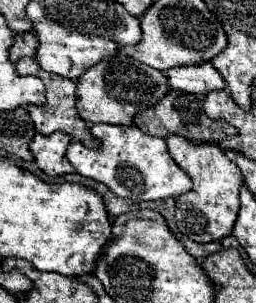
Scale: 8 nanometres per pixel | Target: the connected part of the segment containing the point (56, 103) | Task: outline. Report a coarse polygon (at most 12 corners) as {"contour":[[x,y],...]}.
{"contour":[[20,58],[20,74],[36,74],[46,102],[26,108],[40,134],[60,130],[90,144],[78,116],[76,84],[42,70],[34,58]]}

